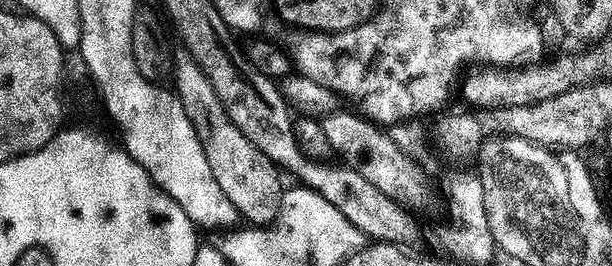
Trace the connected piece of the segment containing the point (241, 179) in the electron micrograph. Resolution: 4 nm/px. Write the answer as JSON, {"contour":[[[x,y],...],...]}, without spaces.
{"contour":[[[183,60],[173,71],[174,78],[178,81],[176,93],[182,102],[188,120],[193,124],[198,133],[198,141],[202,143],[202,151],[208,160],[208,168],[212,168],[212,176],[216,176],[216,184],[224,188],[224,196],[232,200],[247,223],[258,228],[265,228],[274,221],[280,208],[280,200],[284,197],[283,175],[279,167],[275,166],[272,159],[264,156],[260,148],[250,143],[230,122],[230,117],[224,112],[212,84],[204,76],[204,72],[192,61]]]}

